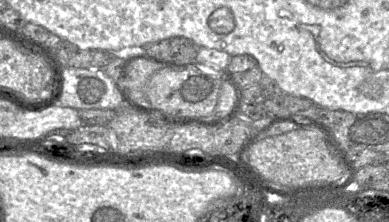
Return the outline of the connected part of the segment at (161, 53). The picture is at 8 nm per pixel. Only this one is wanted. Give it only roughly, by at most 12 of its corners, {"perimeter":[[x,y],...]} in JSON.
{"perimeter":[[171,37],[142,47],[169,64],[196,62],[200,46]]}

